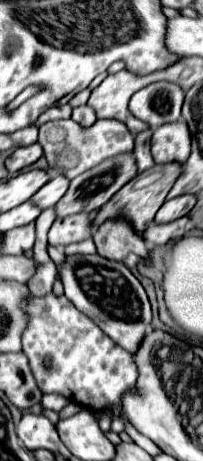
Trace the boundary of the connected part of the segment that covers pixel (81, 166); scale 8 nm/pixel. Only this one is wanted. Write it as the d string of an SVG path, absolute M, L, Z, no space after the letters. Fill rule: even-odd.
M61 119L61 121L47 121L39 127L39 145L45 151L45 159L49 167L65 175L67 179L73 179L75 175L81 175L91 169L91 165L99 165L111 157L117 157L119 153L131 153L133 151L133 135L127 131L127 127L115 119L97 119L91 127L81 127L73 119Z

